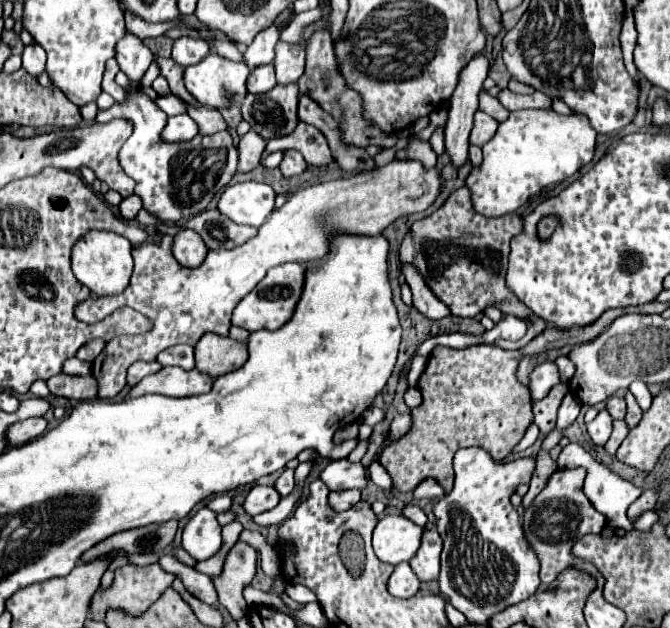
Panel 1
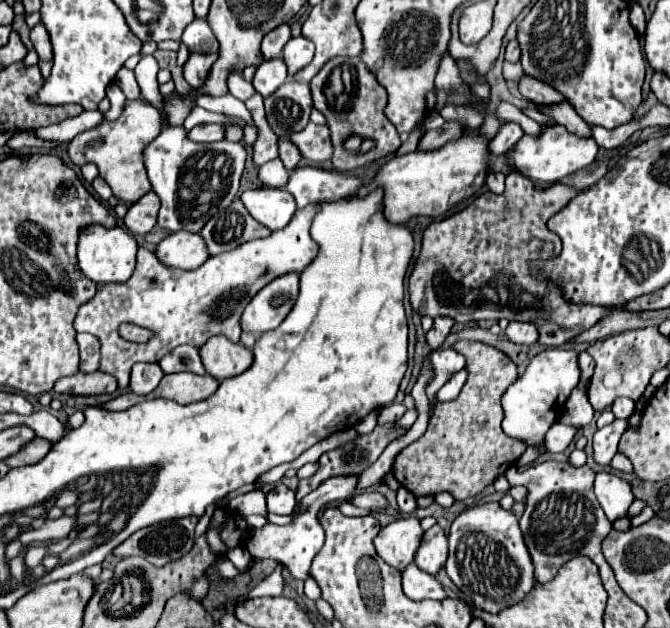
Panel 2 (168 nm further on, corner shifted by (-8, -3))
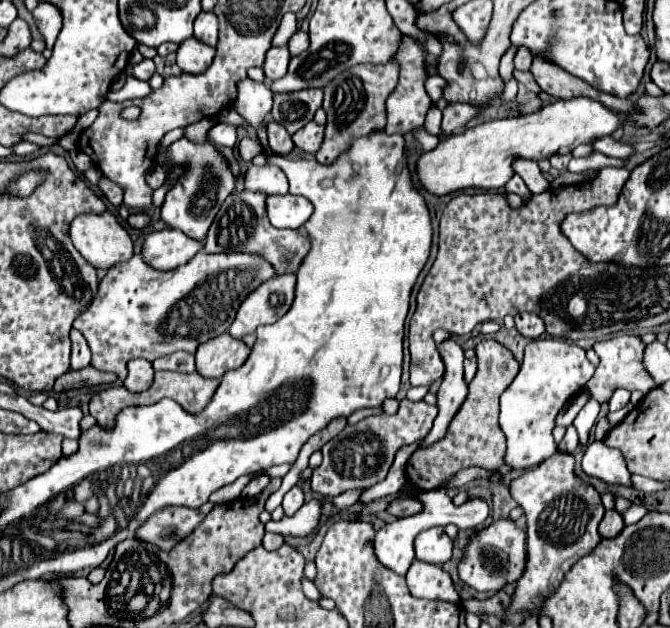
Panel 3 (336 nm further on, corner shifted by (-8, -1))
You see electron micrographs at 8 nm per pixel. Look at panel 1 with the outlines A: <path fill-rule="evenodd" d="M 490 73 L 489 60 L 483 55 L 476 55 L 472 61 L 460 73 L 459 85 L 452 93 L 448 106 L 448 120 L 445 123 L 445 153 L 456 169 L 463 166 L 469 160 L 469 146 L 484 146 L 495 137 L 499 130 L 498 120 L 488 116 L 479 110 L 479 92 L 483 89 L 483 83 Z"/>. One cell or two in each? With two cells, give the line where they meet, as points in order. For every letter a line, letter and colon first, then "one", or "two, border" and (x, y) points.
A: two, border (478, 108), (474, 113), (473, 125), (468, 136), (468, 141), (471, 144)

